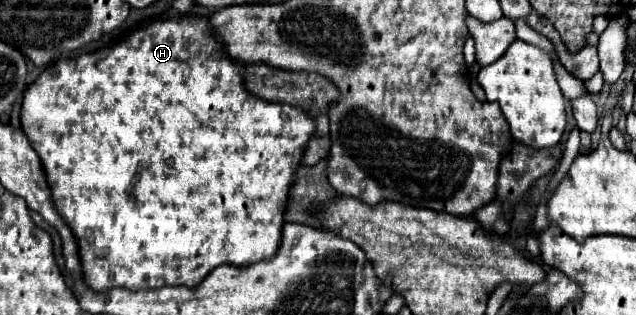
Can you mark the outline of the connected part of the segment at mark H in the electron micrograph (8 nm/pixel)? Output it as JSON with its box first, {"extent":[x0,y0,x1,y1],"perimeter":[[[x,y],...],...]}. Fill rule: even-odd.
{"extent":[20,17,314,291],"perimeter":[[[184,17],[180,21],[176,19],[164,19],[164,21],[152,21],[148,25],[142,25],[138,29],[134,29],[128,37],[124,37],[120,43],[116,43],[114,47],[108,47],[104,51],[96,51],[96,53],[82,53],[78,57],[68,57],[68,59],[58,59],[54,63],[50,63],[38,77],[34,83],[28,85],[26,93],[24,93],[24,103],[22,103],[22,111],[20,111],[20,125],[22,125],[22,131],[26,133],[26,137],[30,139],[30,145],[34,147],[34,151],[38,153],[40,157],[40,163],[42,163],[42,169],[44,169],[44,175],[46,175],[46,183],[50,187],[50,195],[52,195],[52,203],[58,211],[58,215],[62,217],[62,221],[70,227],[76,243],[78,243],[78,257],[80,257],[80,273],[82,273],[82,281],[88,285],[88,289],[94,289],[94,291],[102,291],[102,289],[110,289],[110,287],[126,287],[126,289],[158,289],[158,287],[174,287],[174,285],[186,285],[186,287],[192,287],[192,285],[198,285],[214,267],[222,265],[222,263],[232,263],[232,265],[250,265],[250,263],[256,263],[256,261],[262,261],[262,259],[270,259],[274,257],[274,253],[278,251],[280,247],[280,237],[282,237],[282,225],[284,225],[284,207],[286,207],[286,197],[288,197],[288,191],[290,191],[290,183],[294,179],[294,173],[296,173],[296,167],[302,159],[302,153],[306,149],[306,143],[308,139],[312,137],[312,131],[314,131],[314,121],[310,117],[306,117],[306,113],[294,105],[286,105],[286,103],[270,103],[270,101],[264,101],[260,97],[254,97],[246,91],[244,87],[244,67],[236,61],[232,61],[226,51],[224,51],[224,45],[214,37],[214,31],[210,29],[210,23],[208,23],[208,17]],[[100,251],[106,251],[106,257],[98,257]]]}

